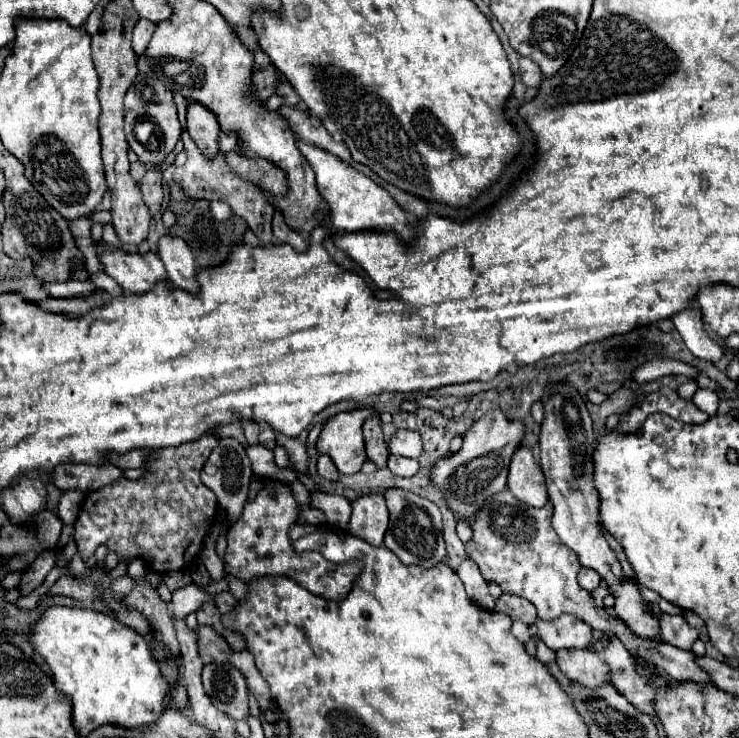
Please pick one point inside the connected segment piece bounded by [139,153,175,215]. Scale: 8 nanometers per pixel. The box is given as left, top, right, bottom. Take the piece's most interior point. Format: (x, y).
(151, 189)

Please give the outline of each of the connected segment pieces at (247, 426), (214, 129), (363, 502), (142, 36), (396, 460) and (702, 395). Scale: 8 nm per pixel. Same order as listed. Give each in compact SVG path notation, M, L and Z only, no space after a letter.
M243 421L243 431L245 431L245 439L247 439L247 443L253 445L253 443L257 443L261 425L257 425L255 421Z
M189 103L187 107L187 133L199 147L205 159L213 161L219 155L219 123L215 115L199 105L199 103Z
M381 493L363 495L353 501L353 515L349 521L351 535L371 545L381 545L383 535L387 531L387 523L389 523L389 513L385 497Z
M139 19L139 23L133 29L133 51L137 57L141 57L151 41L151 35L155 31L155 23L147 21L147 19Z
M389 455L389 465L387 465L395 475L399 477L411 477L419 471L419 461L409 459L409 457L399 457L399 455Z
M697 389L691 401L693 401L701 411L705 411L707 415L715 415L715 413L717 413L719 397L717 397L717 393L711 391L711 389Z

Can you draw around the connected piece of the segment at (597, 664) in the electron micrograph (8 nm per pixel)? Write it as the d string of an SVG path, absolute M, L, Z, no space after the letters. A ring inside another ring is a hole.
M561 649L557 651L557 665L571 679L589 689L611 683L609 665L589 649Z

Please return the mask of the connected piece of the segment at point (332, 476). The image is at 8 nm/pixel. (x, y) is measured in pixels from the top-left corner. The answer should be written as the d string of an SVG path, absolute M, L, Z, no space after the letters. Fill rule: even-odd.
M327 455L319 457L319 461L317 461L317 475L327 479L327 481L333 481L333 483L339 479L339 471L337 471L335 463Z

